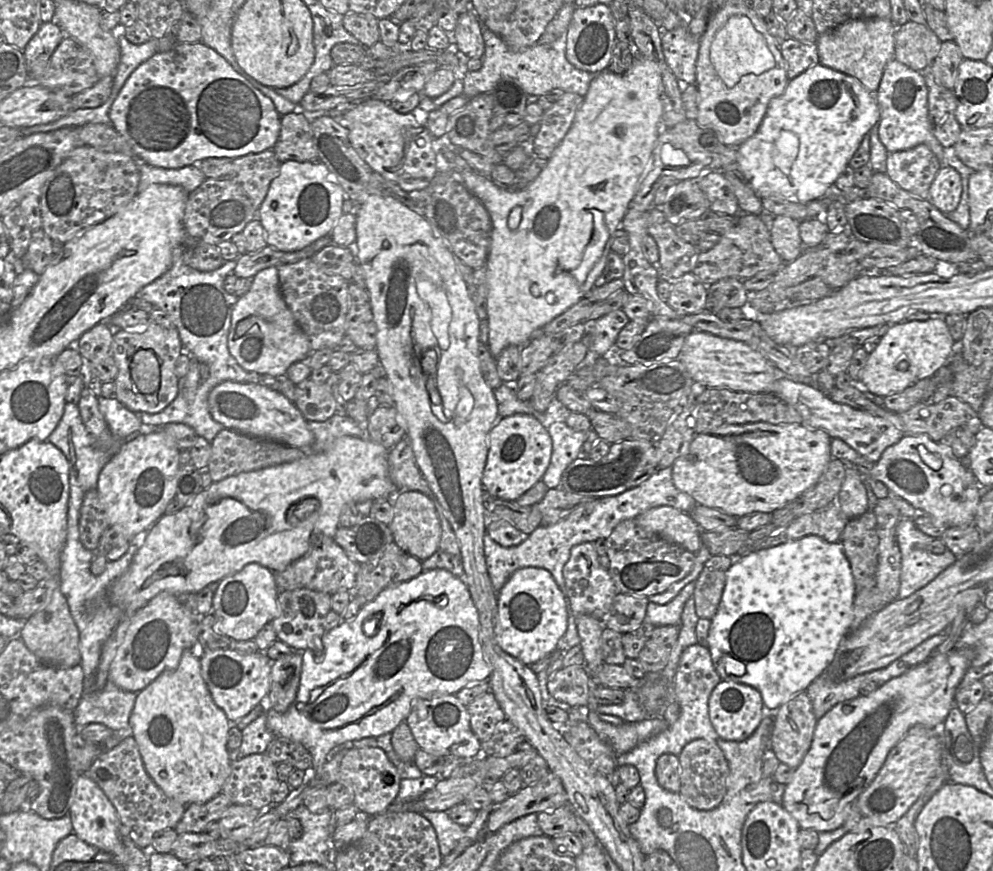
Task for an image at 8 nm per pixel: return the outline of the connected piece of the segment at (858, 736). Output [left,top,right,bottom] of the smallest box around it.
[782,648,973,832]

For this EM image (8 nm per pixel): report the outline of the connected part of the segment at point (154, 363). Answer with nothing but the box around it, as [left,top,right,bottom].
[130,350,160,394]

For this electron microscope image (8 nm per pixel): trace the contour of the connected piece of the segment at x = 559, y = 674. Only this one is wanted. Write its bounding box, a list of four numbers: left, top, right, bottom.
[547,666,592,707]

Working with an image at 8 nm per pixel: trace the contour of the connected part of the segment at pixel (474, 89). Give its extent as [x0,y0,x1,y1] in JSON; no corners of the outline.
[462,19,599,100]

